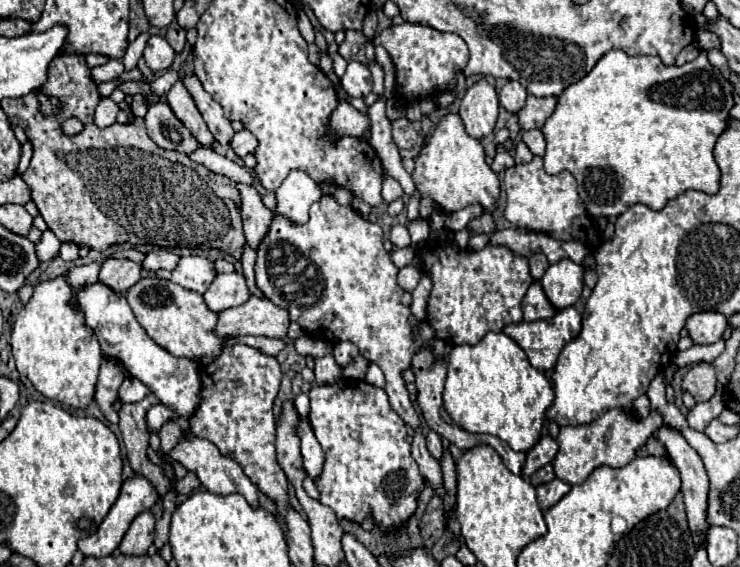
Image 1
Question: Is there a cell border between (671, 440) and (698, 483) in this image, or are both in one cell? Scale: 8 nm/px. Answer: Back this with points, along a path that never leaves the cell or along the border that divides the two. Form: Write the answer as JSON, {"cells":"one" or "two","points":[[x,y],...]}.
{"cells":"one","points":[[692,479]]}

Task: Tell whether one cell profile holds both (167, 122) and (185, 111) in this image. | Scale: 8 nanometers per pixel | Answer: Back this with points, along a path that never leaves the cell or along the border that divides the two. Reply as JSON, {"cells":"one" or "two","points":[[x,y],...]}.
{"cells":"two","points":[[164,100],[176,115],[176,118],[188,128],[192,136],[203,147]]}

